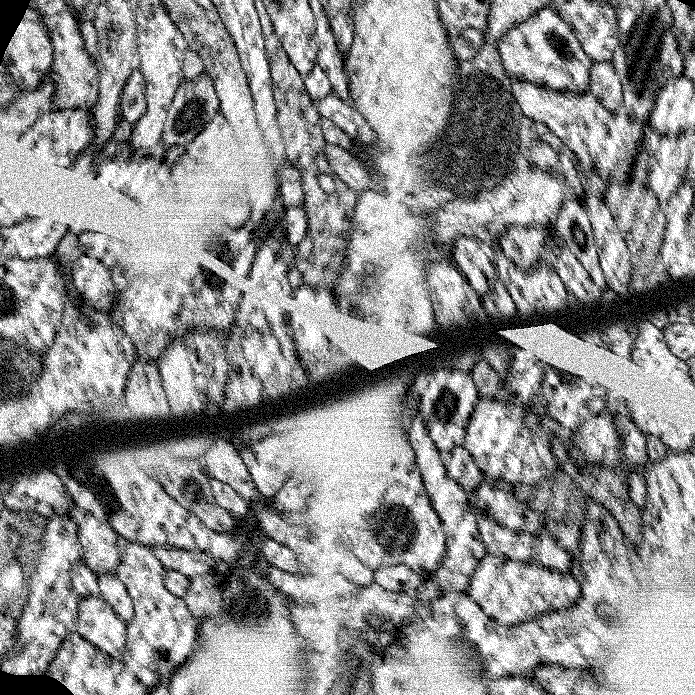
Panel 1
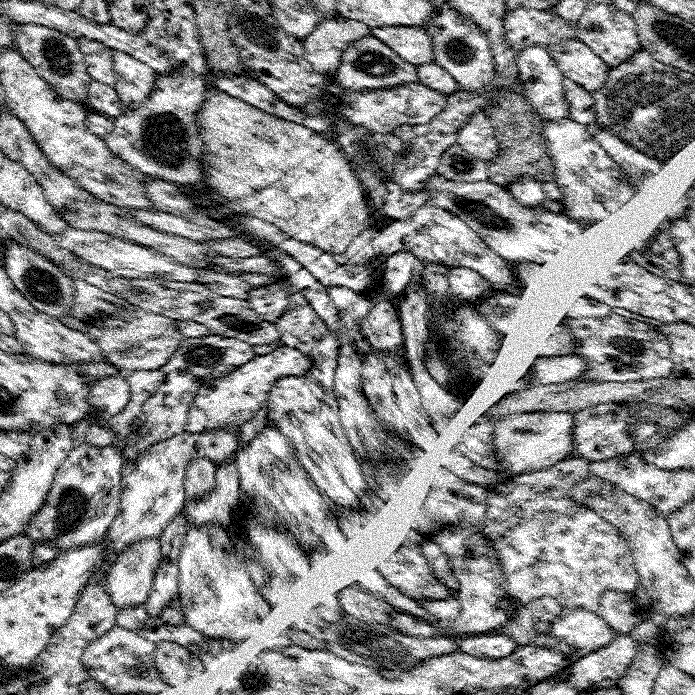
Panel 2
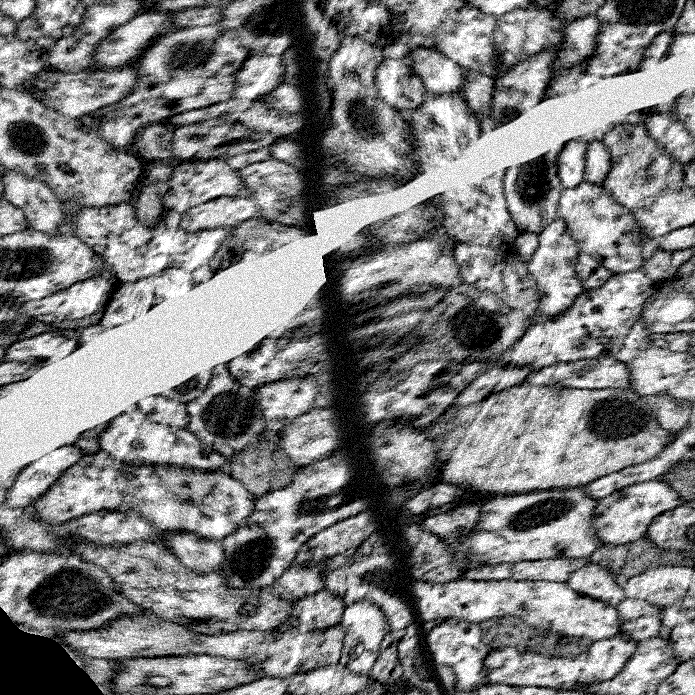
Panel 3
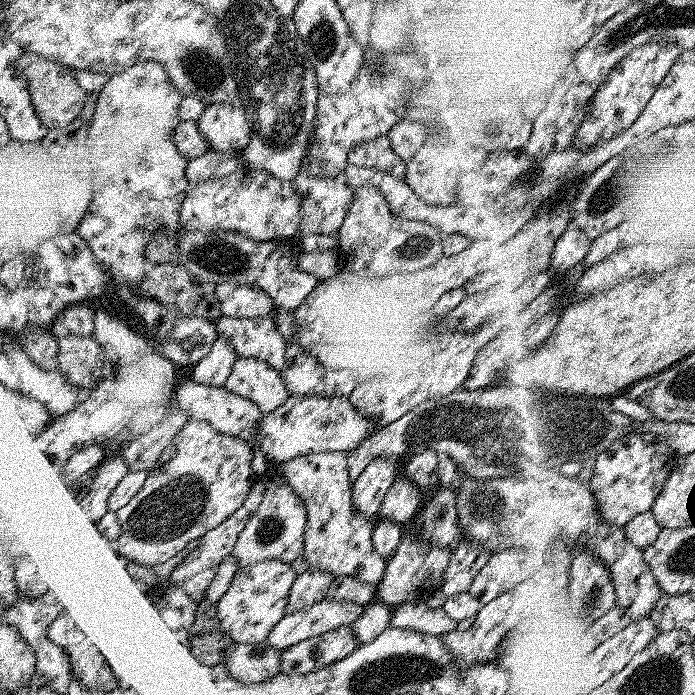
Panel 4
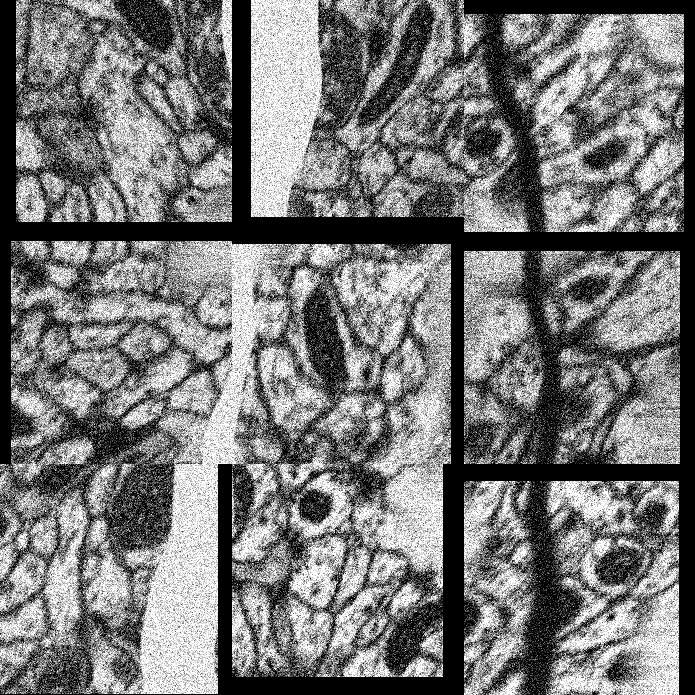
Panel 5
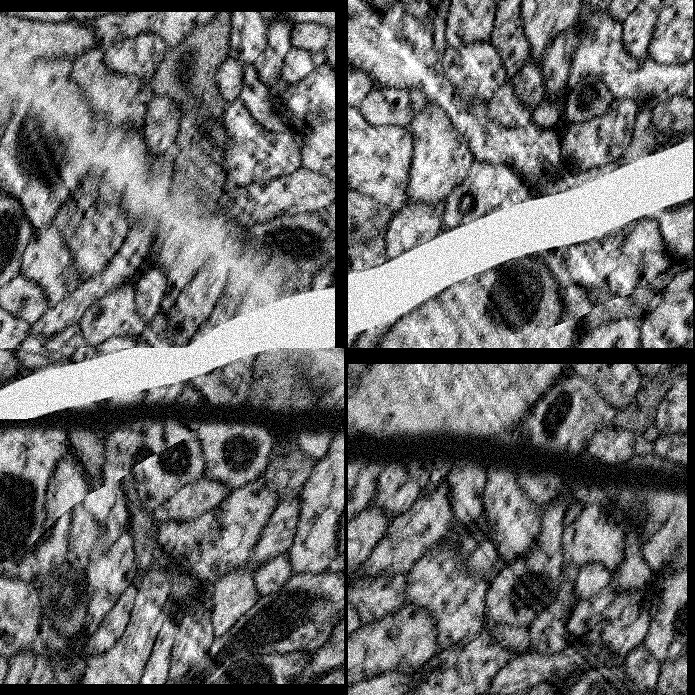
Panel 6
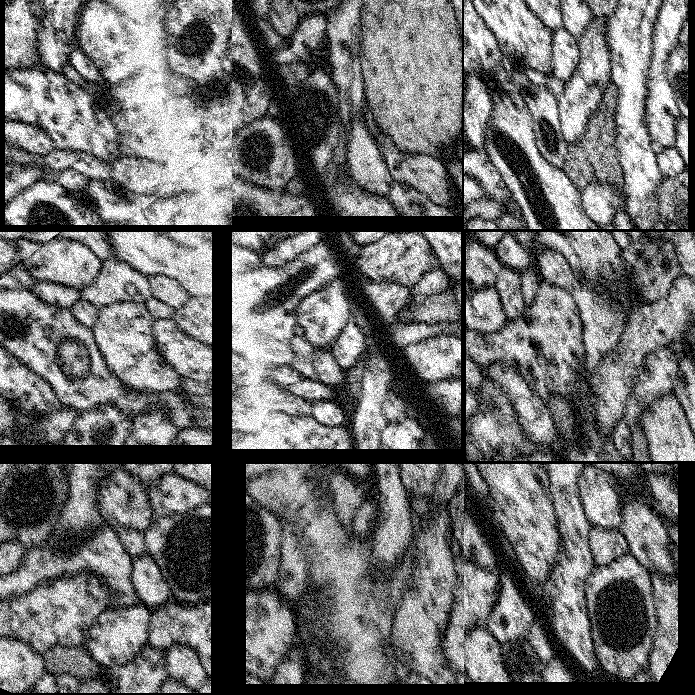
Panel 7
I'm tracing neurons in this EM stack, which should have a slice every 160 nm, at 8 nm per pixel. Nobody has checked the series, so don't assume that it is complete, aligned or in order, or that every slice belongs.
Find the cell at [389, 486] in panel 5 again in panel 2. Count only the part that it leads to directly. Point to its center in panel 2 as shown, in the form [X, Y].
[381, 324]

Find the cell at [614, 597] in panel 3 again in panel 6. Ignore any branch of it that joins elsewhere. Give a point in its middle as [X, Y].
[614, 446]

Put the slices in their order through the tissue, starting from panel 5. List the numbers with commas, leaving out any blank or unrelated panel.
5, 4, 1, 2, 7, 3, 6

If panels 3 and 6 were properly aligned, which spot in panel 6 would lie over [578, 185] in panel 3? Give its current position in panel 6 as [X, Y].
[319, 62]

